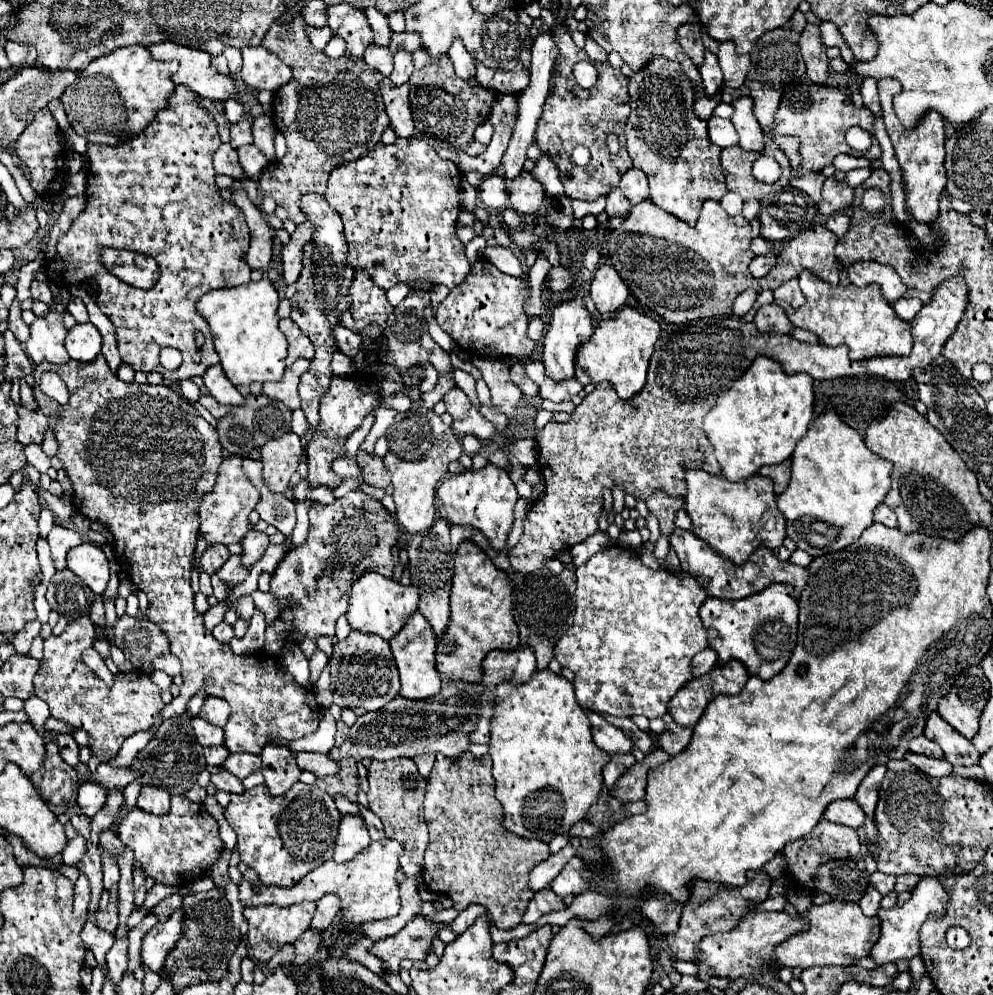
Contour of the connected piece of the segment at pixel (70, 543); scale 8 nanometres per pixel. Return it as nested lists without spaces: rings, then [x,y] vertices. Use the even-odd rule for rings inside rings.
[[[54,525],[52,531],[48,533],[48,545],[52,549],[52,561],[56,565],[56,569],[64,569],[66,567],[66,553],[82,543],[82,535],[74,529],[62,527],[62,525]]]

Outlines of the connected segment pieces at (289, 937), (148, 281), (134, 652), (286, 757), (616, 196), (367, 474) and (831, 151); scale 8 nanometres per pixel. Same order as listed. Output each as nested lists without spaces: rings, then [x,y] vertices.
[[[296,903],[290,907],[272,907],[272,905],[262,905],[262,907],[246,907],[242,911],[244,919],[248,921],[248,947],[252,953],[252,959],[266,963],[282,945],[296,941],[306,929],[312,919],[312,911],[316,909],[316,903]]]
[[[108,249],[102,253],[104,267],[122,279],[128,285],[140,287],[140,289],[152,289],[158,279],[158,265],[152,257],[144,253],[130,253],[130,251],[118,251]]]
[[[128,615],[118,617],[110,641],[122,649],[126,659],[136,669],[150,669],[154,657],[168,653],[168,639],[160,635],[160,627],[148,623],[148,619],[134,619]]]
[[[268,743],[262,753],[262,775],[266,779],[266,785],[272,795],[284,795],[298,779],[300,779],[300,769],[292,757],[292,751],[288,747],[276,747]]]
[[[614,187],[614,189],[608,193],[606,201],[608,201],[608,205],[606,205],[608,217],[622,217],[622,219],[628,217],[628,213],[630,213],[630,203],[624,199],[624,195],[620,195],[620,189],[618,189],[618,187]]]
[[[358,451],[358,465],[360,471],[364,475],[364,481],[370,487],[378,487],[378,489],[386,489],[390,485],[388,479],[388,471],[384,471],[384,463],[382,459],[378,459],[376,455],[366,455],[364,451]]]
[[[800,81],[800,83],[792,83],[792,87],[788,87],[788,91],[784,93],[784,99],[780,101],[780,107],[776,111],[774,131],[776,135],[802,137],[802,167],[804,167],[804,173],[812,173],[812,171],[822,171],[822,167],[830,165],[838,153],[868,157],[872,161],[880,159],[880,145],[876,141],[868,151],[854,151],[848,147],[844,135],[854,125],[872,133],[874,131],[872,111],[866,107],[858,109],[852,103],[852,99],[836,87],[816,87],[814,83]]]

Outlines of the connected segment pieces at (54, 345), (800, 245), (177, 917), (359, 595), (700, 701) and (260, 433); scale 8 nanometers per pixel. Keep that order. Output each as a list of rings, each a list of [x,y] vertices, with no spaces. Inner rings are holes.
[[[56,305],[48,317],[36,319],[30,325],[30,339],[26,341],[26,355],[36,363],[68,363],[70,357],[64,351],[64,335],[68,333],[62,323],[64,307]]]
[[[814,225],[810,227],[808,231],[802,231],[800,235],[796,235],[794,239],[790,239],[784,249],[780,251],[778,255],[778,261],[776,265],[770,269],[770,273],[766,277],[762,277],[758,283],[762,289],[776,289],[780,287],[784,281],[790,281],[792,277],[798,277],[800,275],[800,269],[808,269],[812,271],[818,279],[826,281],[828,285],[836,287],[838,281],[840,281],[840,275],[838,275],[838,269],[836,269],[836,255],[834,255],[834,247],[836,247],[836,235],[826,229],[824,225]]]
[[[176,909],[168,921],[158,923],[146,933],[140,949],[142,965],[158,973],[164,965],[168,951],[176,945],[176,939],[180,939],[180,935],[182,935],[182,911]]]
[[[366,573],[352,585],[350,605],[348,605],[348,613],[346,613],[350,631],[374,633],[388,641],[404,627],[408,617],[416,611],[418,601],[420,601],[420,593],[414,585],[404,587],[400,581],[386,579],[380,573]]]
[[[740,661],[716,665],[700,679],[688,681],[668,703],[668,713],[682,727],[694,727],[706,705],[716,695],[736,695],[748,681],[748,671]]]
[[[250,393],[250,395],[246,395],[244,405],[232,407],[232,411],[218,421],[216,431],[220,435],[220,445],[228,453],[248,457],[248,459],[258,459],[260,447],[264,445],[264,439],[274,439],[276,435],[290,433],[290,421],[292,421],[292,413],[280,401],[268,399],[266,395],[252,395]]]

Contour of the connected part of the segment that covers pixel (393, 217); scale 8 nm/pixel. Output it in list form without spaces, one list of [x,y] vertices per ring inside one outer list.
[[[414,136],[398,138],[392,145],[378,143],[368,155],[334,169],[328,177],[324,197],[342,217],[350,247],[348,263],[362,269],[382,289],[390,289],[398,283],[422,291],[430,291],[436,285],[446,285],[448,289],[460,285],[470,273],[470,265],[466,261],[464,245],[456,237],[456,219],[460,213],[458,185],[458,167],[448,159],[442,159],[425,138],[419,140]]]

